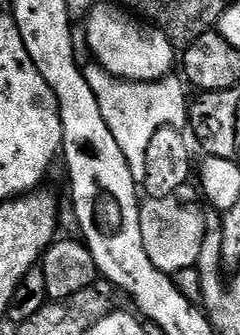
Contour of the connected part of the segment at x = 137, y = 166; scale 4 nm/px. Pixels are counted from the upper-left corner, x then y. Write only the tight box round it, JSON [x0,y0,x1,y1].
[84,65,188,185]

